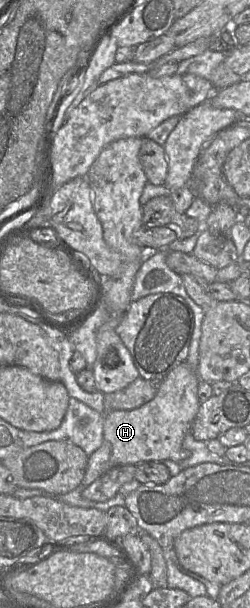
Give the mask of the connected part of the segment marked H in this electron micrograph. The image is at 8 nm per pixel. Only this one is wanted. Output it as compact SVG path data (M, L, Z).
M183 362L158 383L155 397L146 404L132 410L112 410L104 414L103 443L88 456L82 480L84 488L117 466L166 460L179 463L183 439L191 431L200 404L197 394L200 380L195 371Z

